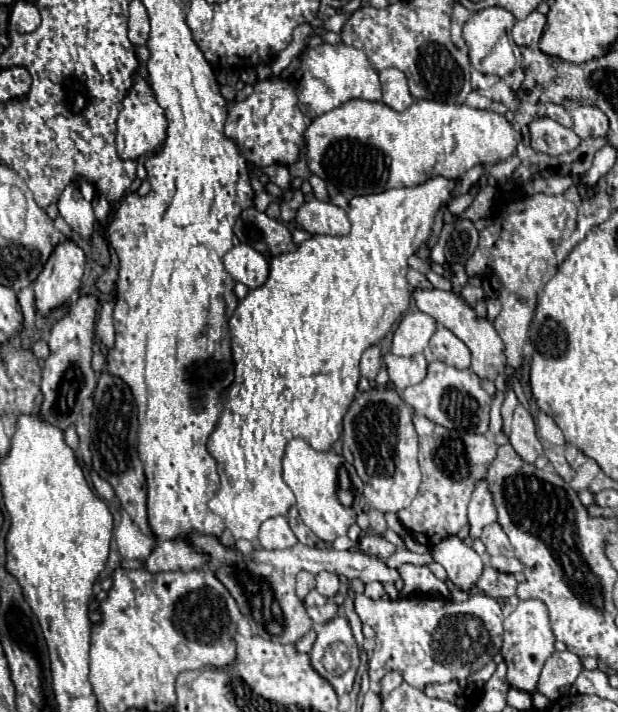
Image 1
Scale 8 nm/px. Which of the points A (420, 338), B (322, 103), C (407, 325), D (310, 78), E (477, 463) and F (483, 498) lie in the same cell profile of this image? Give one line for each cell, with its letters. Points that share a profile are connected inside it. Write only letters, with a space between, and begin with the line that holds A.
A C
B D
E
F

